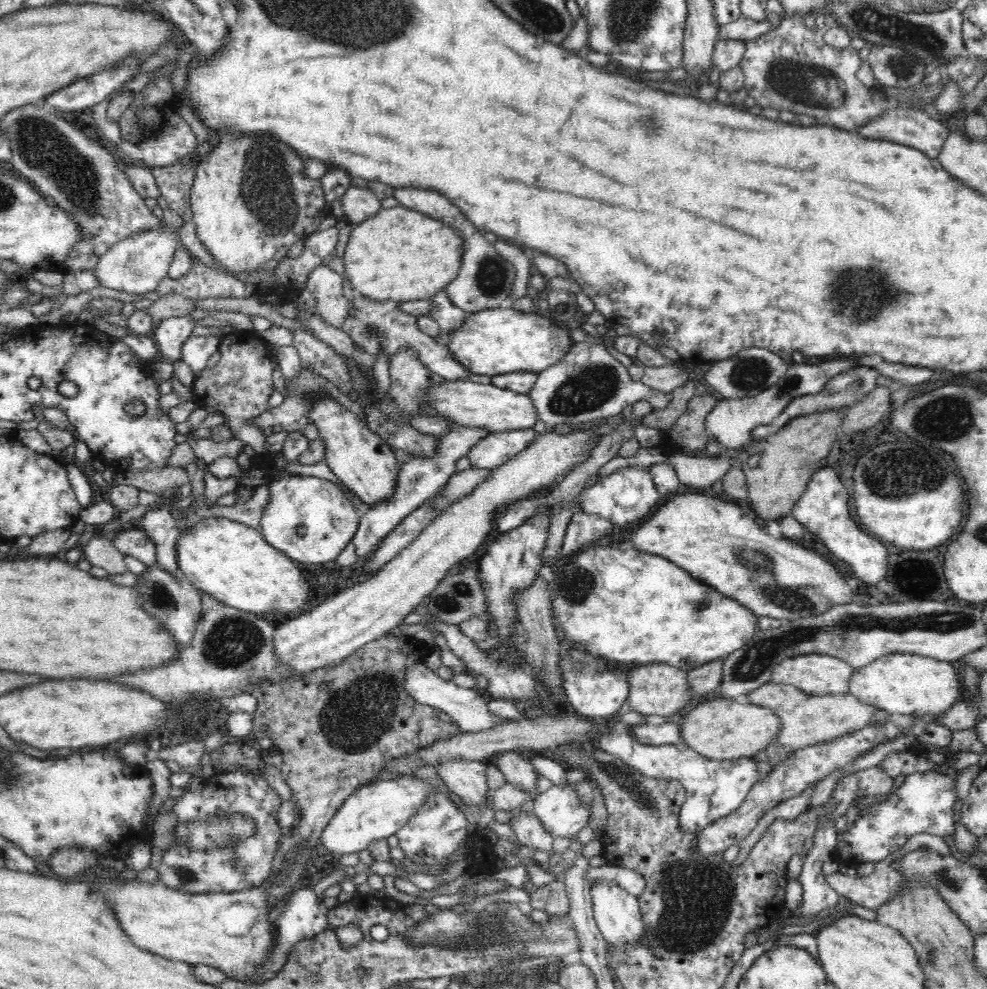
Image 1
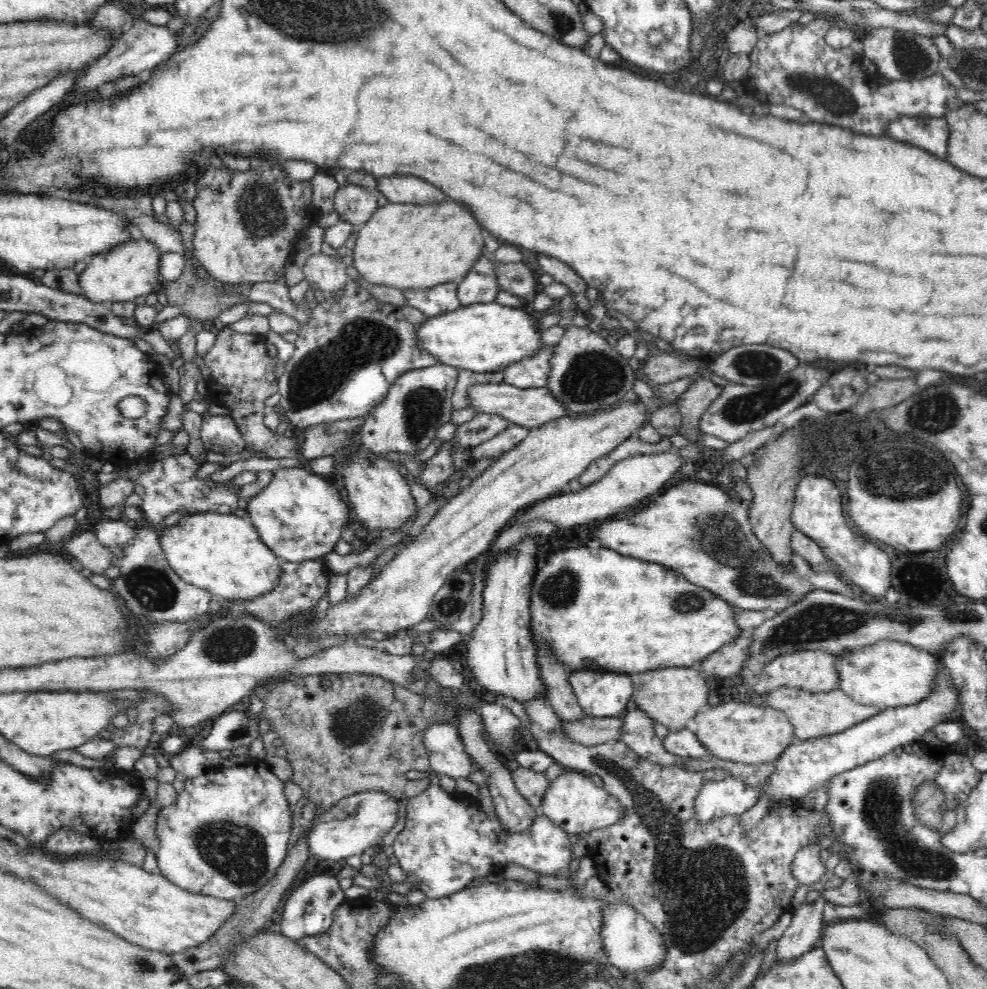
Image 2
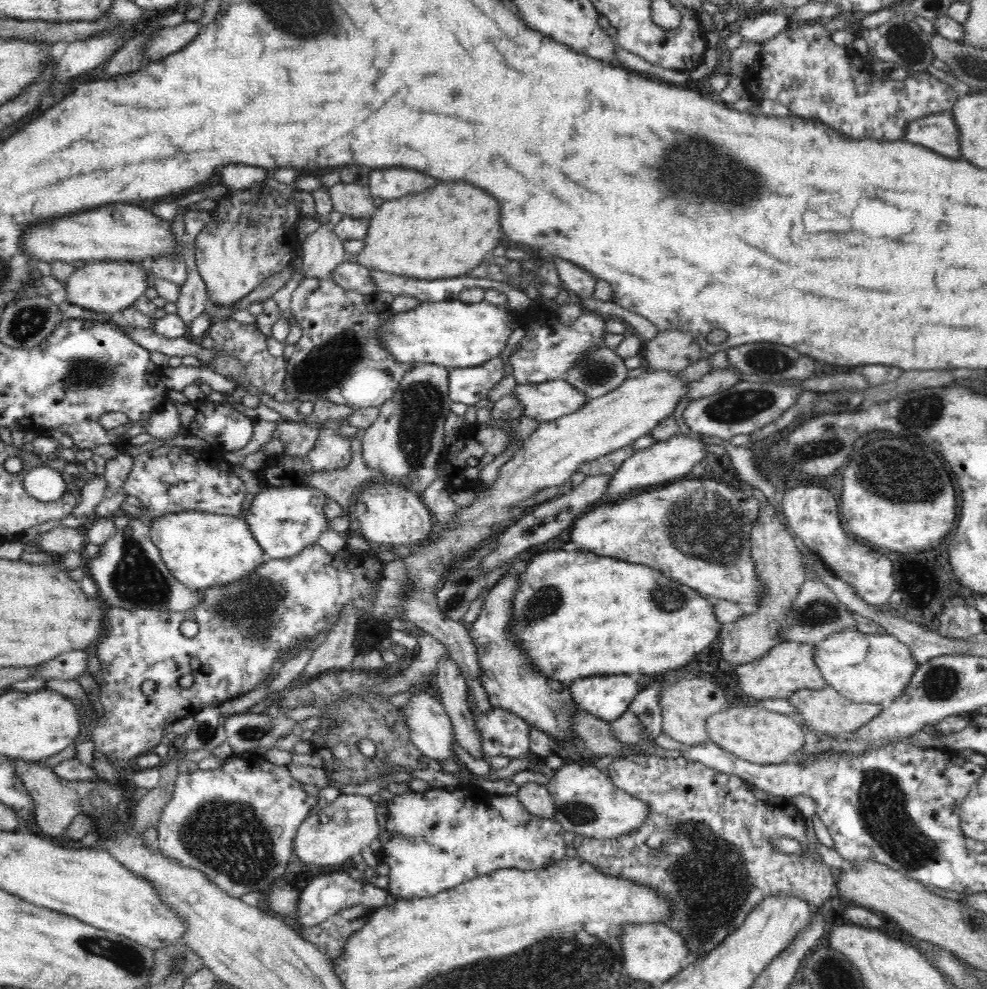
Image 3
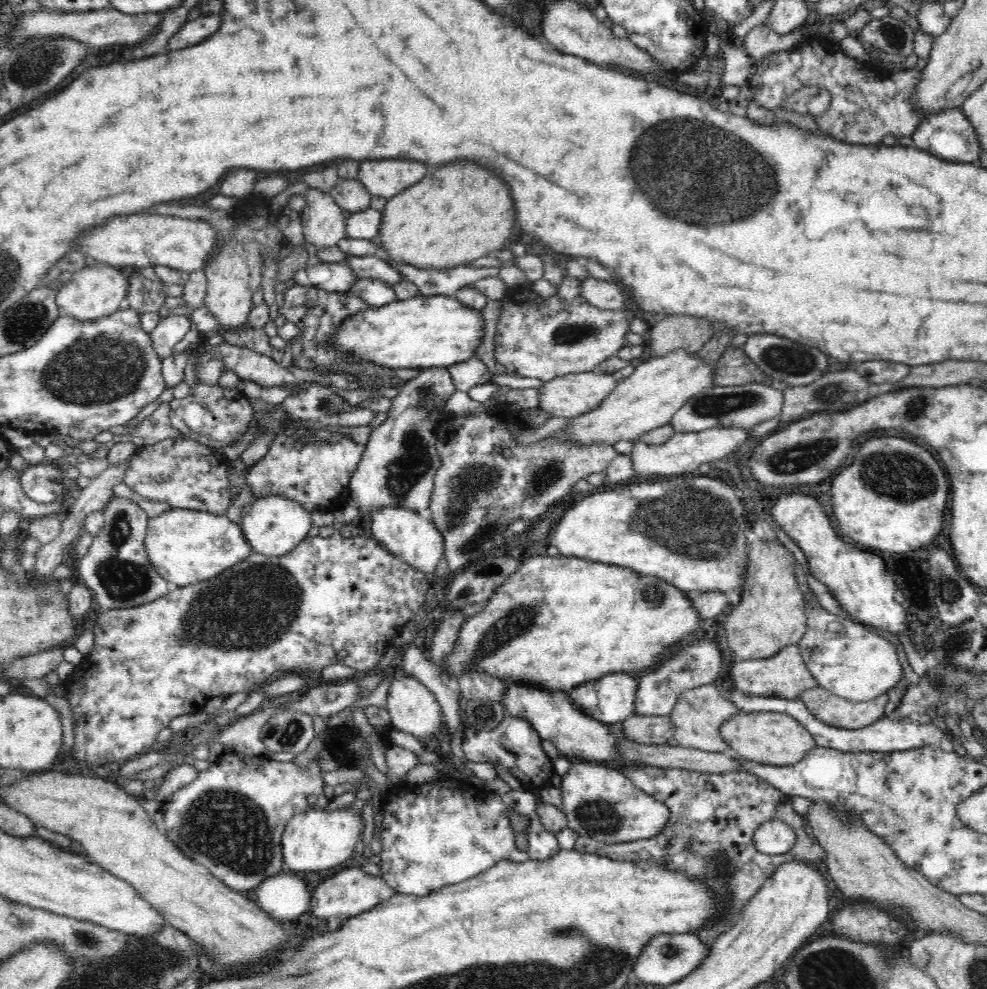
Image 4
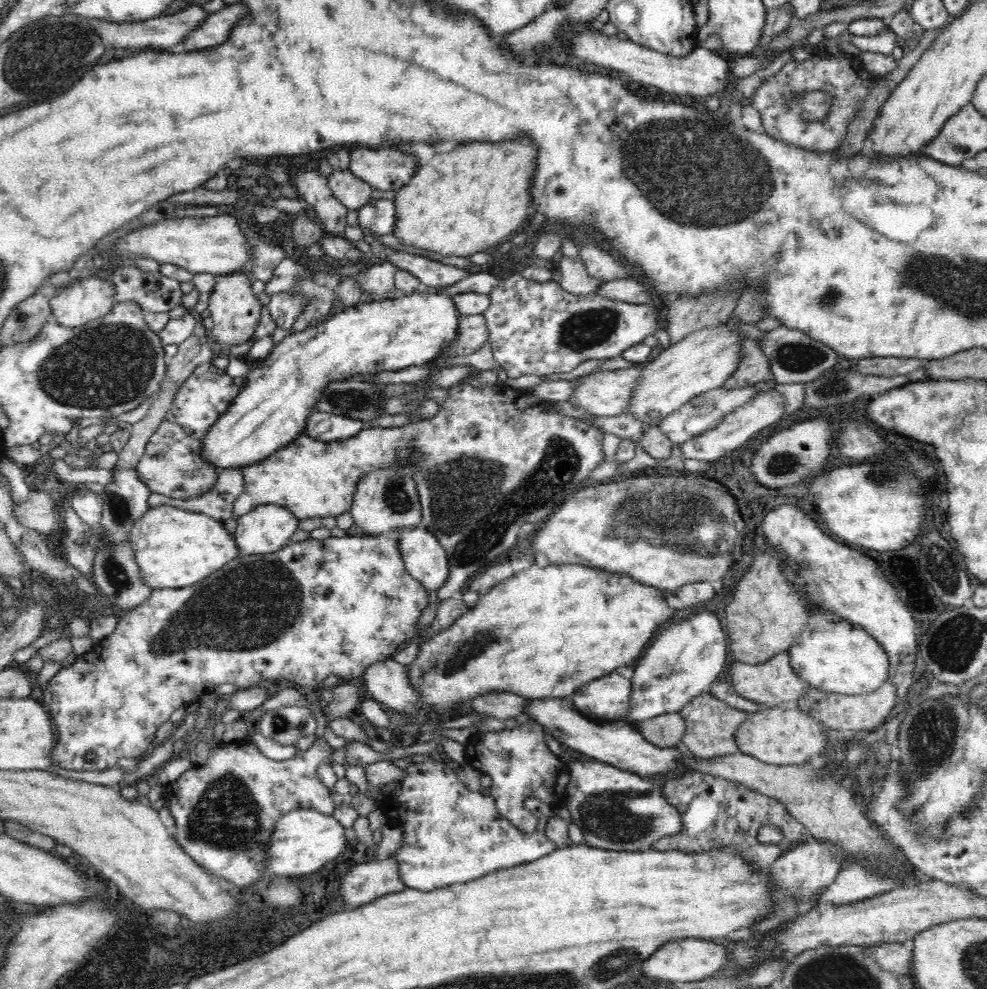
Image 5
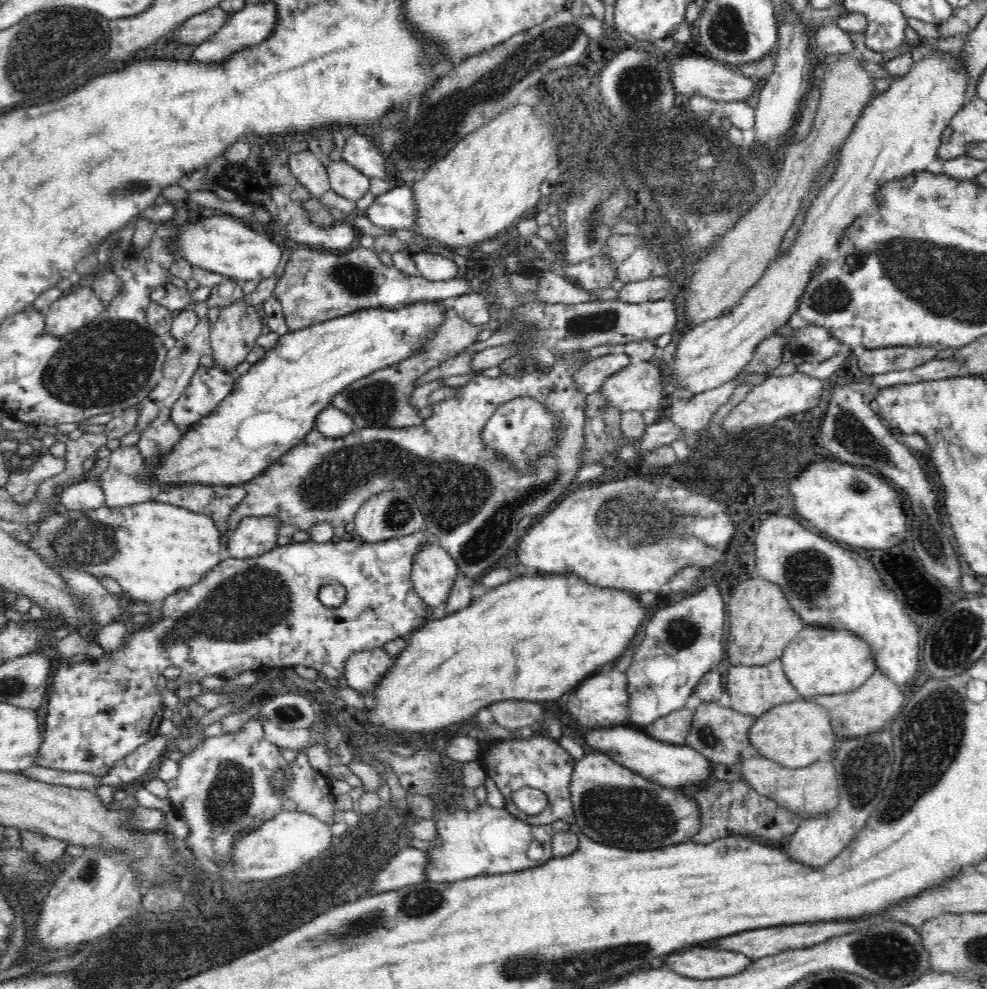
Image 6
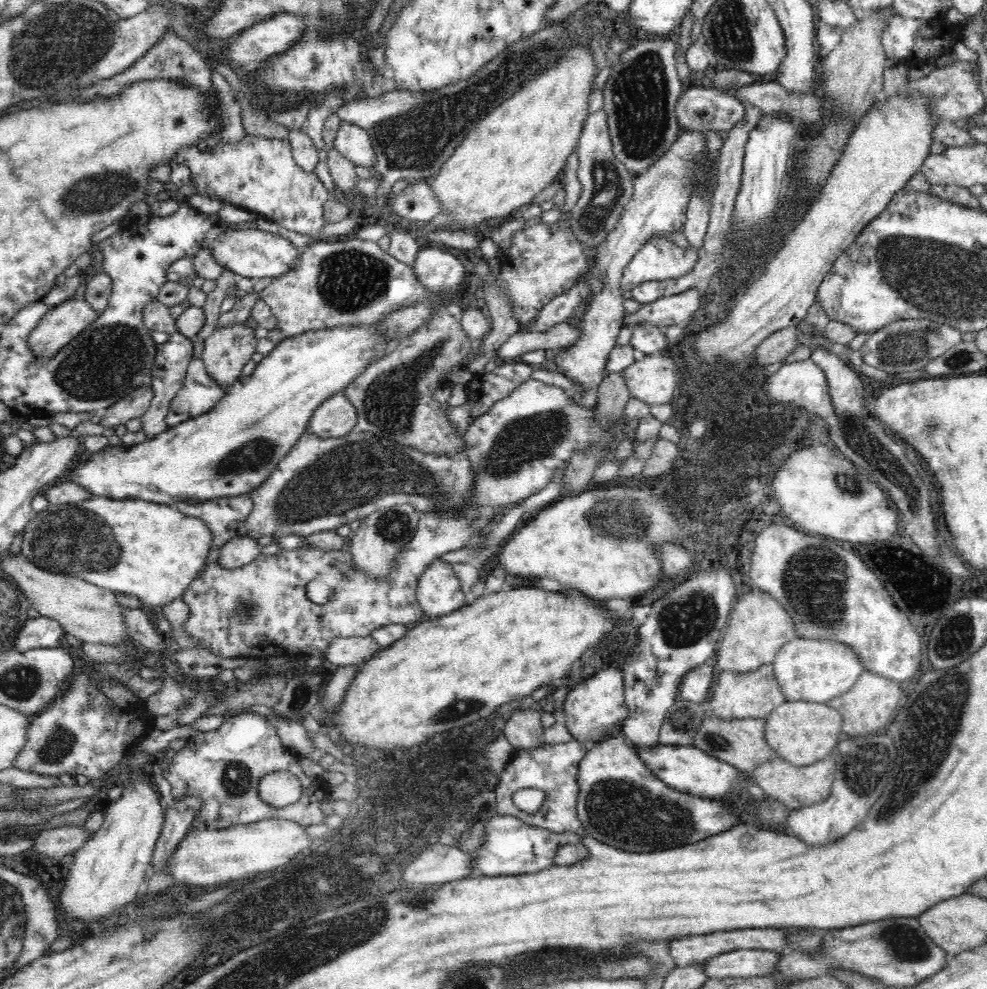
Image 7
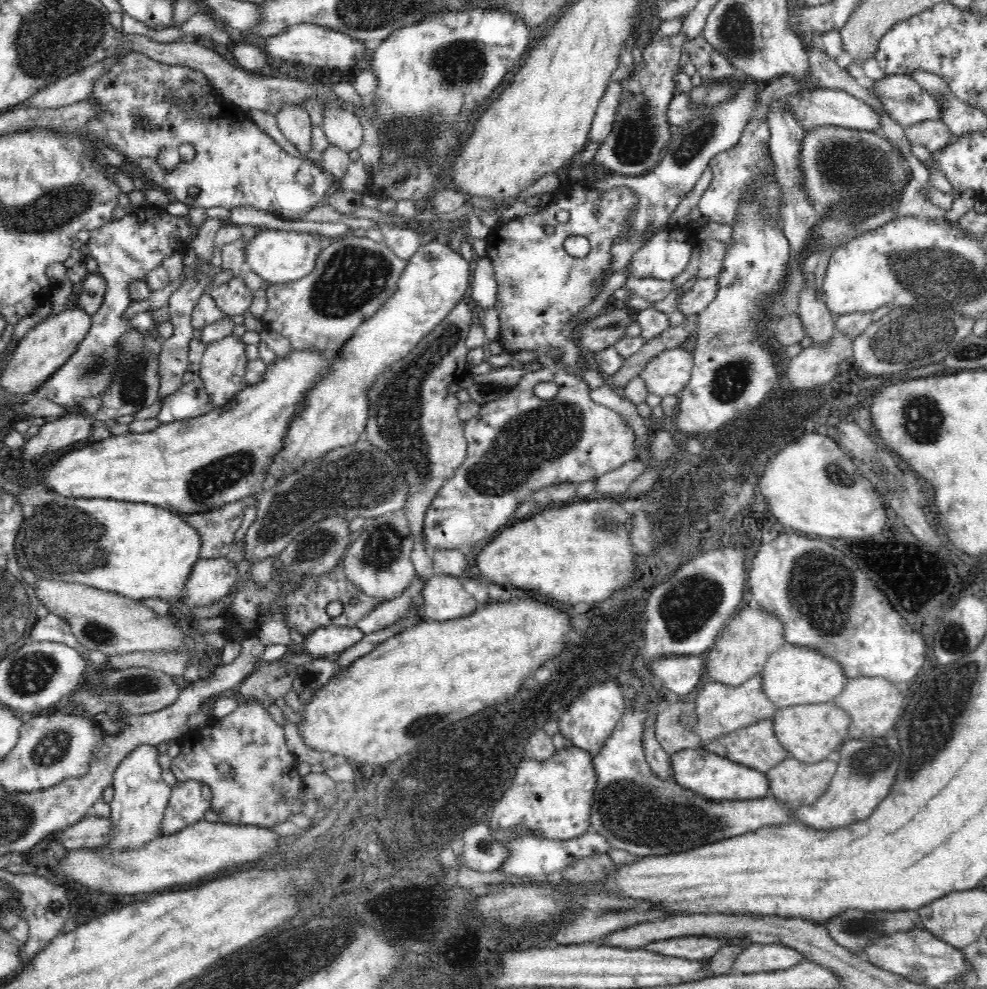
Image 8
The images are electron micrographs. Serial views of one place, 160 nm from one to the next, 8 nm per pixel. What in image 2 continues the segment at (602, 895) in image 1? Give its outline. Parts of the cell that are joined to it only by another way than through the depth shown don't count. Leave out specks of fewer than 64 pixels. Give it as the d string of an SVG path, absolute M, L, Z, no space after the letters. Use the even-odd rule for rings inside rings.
M611 899L608 906L602 910L602 943L610 965L617 966L626 973L641 970L652 970L661 965L666 957L666 947L662 941L662 935L656 931L656 927L630 904Z

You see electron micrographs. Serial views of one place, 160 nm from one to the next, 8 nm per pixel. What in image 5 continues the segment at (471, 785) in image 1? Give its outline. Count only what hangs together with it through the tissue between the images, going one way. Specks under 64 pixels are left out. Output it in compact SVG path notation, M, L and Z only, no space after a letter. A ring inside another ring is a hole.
M393 658L370 666L357 682L365 696L401 713L418 705L418 691L410 686L408 669Z

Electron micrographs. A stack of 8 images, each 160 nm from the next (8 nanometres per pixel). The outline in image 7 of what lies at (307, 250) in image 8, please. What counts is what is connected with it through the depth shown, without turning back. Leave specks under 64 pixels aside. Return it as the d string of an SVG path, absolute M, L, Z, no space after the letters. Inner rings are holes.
M218 226L213 234L207 238L207 248L223 268L238 274L239 278L278 278L286 271L292 270L299 259L299 249L288 239L259 229L231 229Z

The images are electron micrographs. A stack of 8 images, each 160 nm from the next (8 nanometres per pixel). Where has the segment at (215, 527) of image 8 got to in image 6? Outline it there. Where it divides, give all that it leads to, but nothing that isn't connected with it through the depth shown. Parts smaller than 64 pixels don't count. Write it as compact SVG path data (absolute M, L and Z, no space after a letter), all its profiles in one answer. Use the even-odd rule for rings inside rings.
M190 483L160 490L155 493L153 501L172 504L209 516L222 538L226 538L231 536L230 513L239 502L242 502L246 493L242 484L222 486Z

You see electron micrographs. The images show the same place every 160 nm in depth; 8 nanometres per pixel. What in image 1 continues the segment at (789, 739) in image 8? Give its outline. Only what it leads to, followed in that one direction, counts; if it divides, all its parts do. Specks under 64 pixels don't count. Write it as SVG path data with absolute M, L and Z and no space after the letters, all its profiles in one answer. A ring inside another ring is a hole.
M710 698L697 704L692 710L684 715L683 720L679 719L681 736L686 747L698 752L702 756L714 760L735 759L740 757L752 757L760 750L766 750L768 746L776 744L777 734L781 729L779 718L768 708L755 704L740 704L730 698Z

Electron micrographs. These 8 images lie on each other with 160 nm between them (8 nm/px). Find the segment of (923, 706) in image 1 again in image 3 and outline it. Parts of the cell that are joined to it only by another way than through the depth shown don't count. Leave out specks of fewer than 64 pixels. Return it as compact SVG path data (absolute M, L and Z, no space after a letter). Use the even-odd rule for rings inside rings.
M842 630L830 634L826 640L814 644L814 661L827 686L852 702L886 704L900 698L908 688L919 666L910 647L895 636L864 634L858 630ZM862 638L862 640L858 640ZM864 646L864 648L862 648ZM842 652L842 654L840 654ZM862 654L862 658L860 658Z

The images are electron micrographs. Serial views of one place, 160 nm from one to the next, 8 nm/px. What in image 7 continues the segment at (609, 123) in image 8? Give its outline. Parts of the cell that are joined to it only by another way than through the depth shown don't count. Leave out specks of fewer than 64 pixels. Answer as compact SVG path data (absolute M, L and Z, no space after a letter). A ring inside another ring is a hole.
M603 108L587 116L576 151L579 158L577 176L582 184L582 194L570 211L569 225L576 240L595 248L616 228L624 207L634 193L636 175L618 161L613 153L607 114Z

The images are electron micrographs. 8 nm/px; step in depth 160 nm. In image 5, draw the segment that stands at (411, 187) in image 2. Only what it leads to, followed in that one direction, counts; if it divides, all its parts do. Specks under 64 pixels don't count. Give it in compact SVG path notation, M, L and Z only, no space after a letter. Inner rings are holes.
M356 148L350 154L349 169L373 190L404 189L415 174L418 158L392 148Z

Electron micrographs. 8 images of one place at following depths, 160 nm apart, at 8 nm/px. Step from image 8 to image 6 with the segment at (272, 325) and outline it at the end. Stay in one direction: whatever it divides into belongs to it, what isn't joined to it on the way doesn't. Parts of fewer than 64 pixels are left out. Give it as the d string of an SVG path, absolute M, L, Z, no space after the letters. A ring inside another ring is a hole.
M359 245L357 249L336 253L293 246L284 273L274 288L274 296L282 303L287 327L297 331L370 307L399 309L422 301L449 303L455 297L470 292L470 288L470 281L465 276L432 282L422 275L408 276L393 266L386 267L374 248L366 249Z

